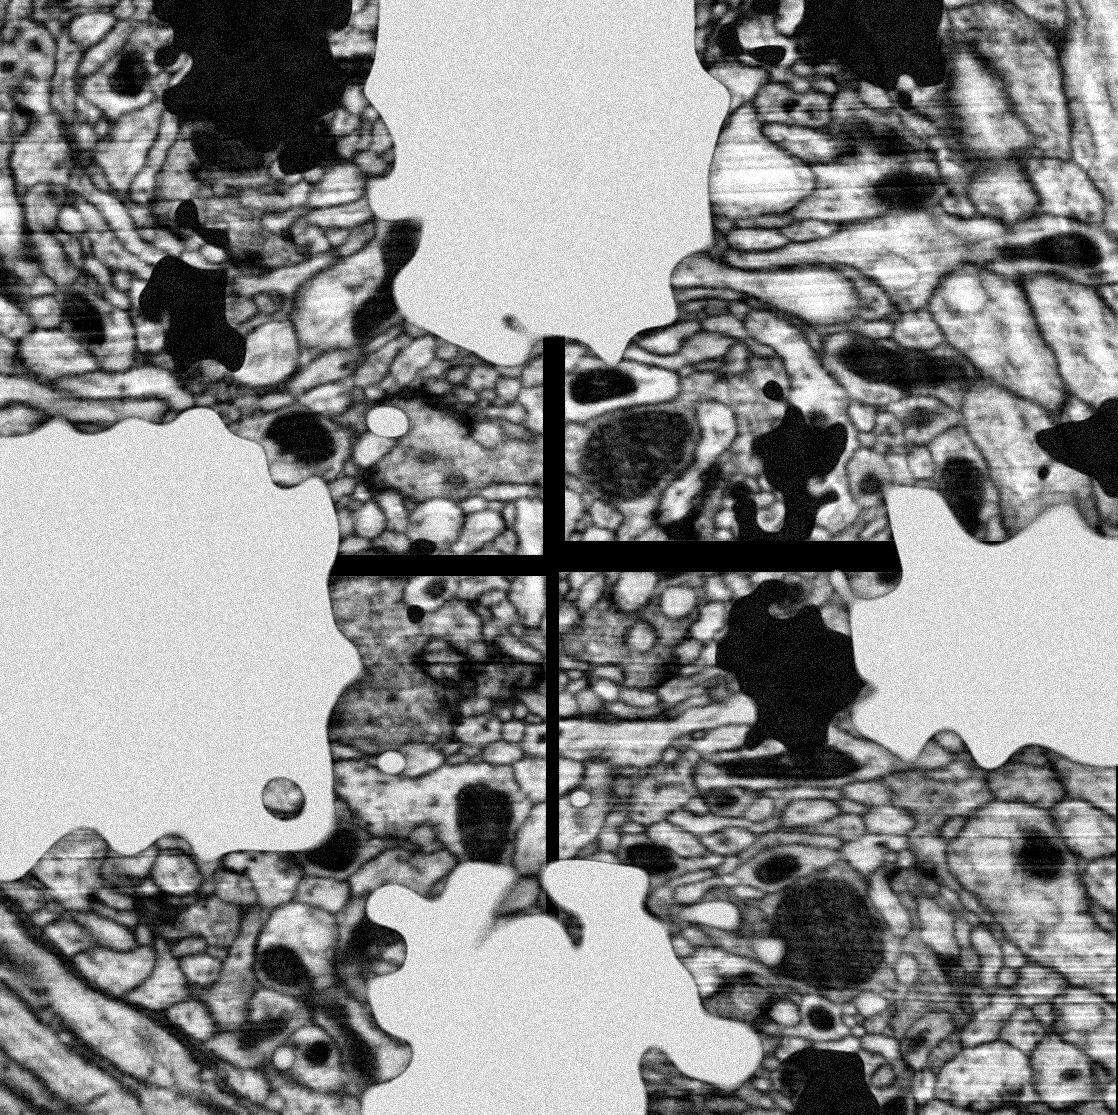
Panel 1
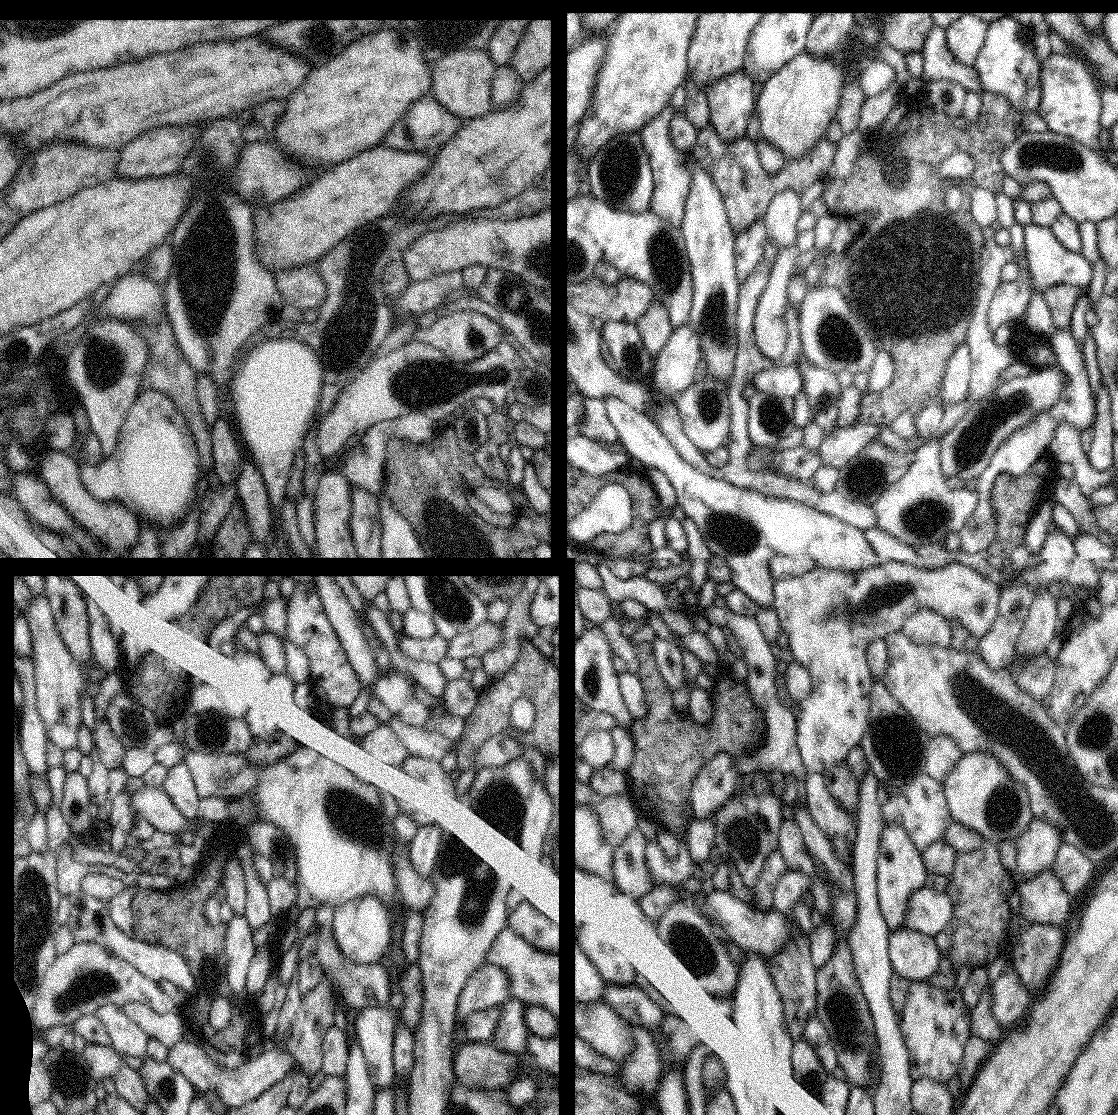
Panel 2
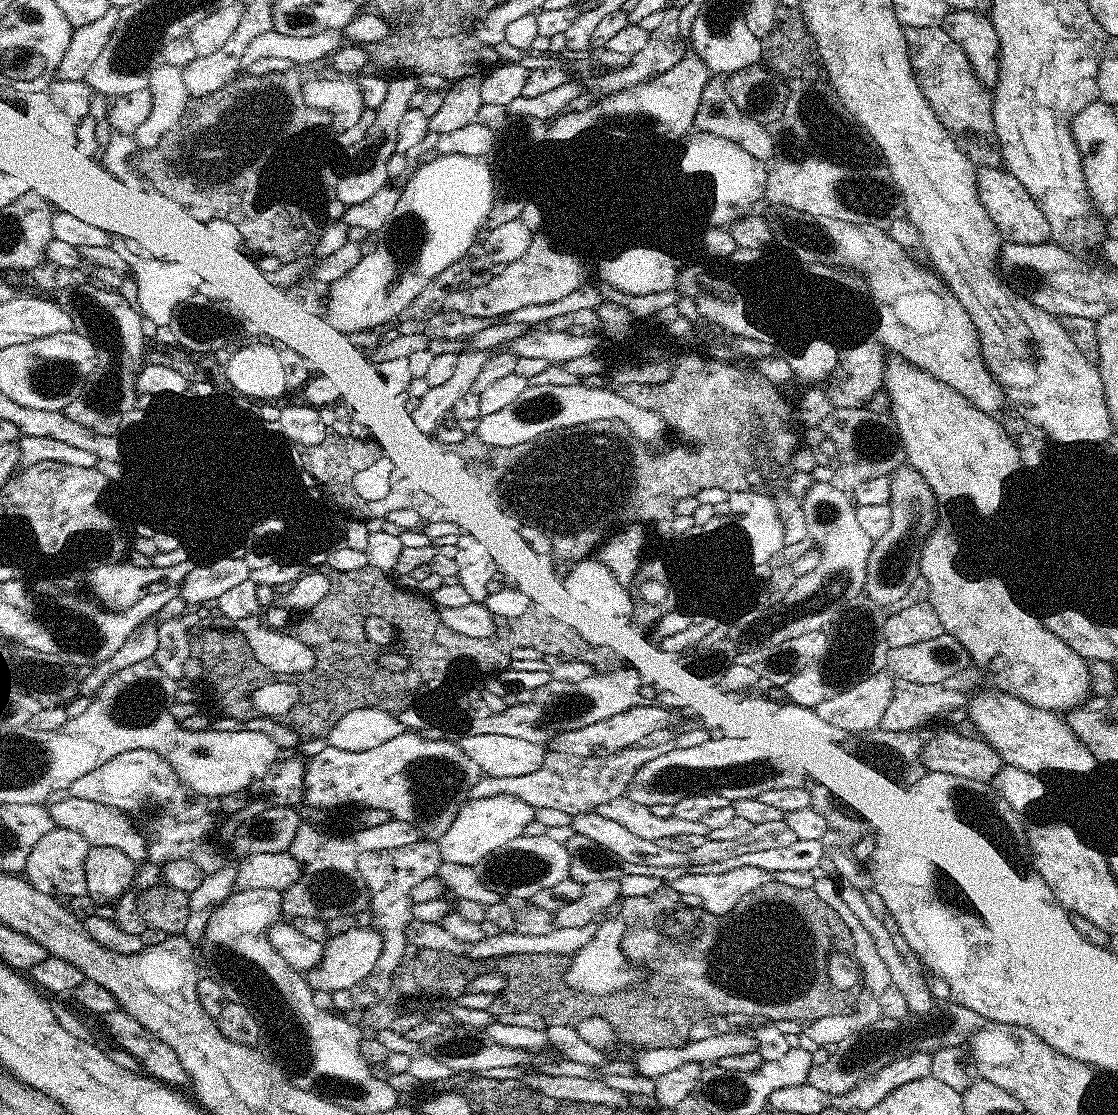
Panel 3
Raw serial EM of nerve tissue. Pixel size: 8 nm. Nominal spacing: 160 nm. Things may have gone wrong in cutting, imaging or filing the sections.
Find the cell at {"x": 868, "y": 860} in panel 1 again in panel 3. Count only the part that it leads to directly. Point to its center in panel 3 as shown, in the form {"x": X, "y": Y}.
{"x": 801, "y": 858}

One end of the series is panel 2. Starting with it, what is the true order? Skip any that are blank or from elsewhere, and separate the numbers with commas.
2, 1, 3

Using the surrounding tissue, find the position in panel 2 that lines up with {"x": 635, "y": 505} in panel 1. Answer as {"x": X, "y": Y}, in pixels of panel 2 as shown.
{"x": 520, "y": 545}

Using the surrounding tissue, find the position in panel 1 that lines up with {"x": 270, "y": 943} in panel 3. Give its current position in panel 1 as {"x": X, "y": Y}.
{"x": 338, "y": 959}

